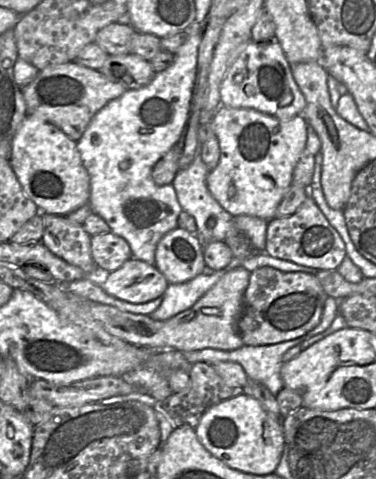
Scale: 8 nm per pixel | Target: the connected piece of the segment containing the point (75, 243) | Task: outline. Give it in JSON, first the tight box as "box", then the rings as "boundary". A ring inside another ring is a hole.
{"box":[41,213,97,275],"boundary":[[[45,213],[44,234],[41,242],[56,256],[80,267],[86,275],[97,266],[91,255],[91,236],[82,225],[69,220],[66,215]]]}

